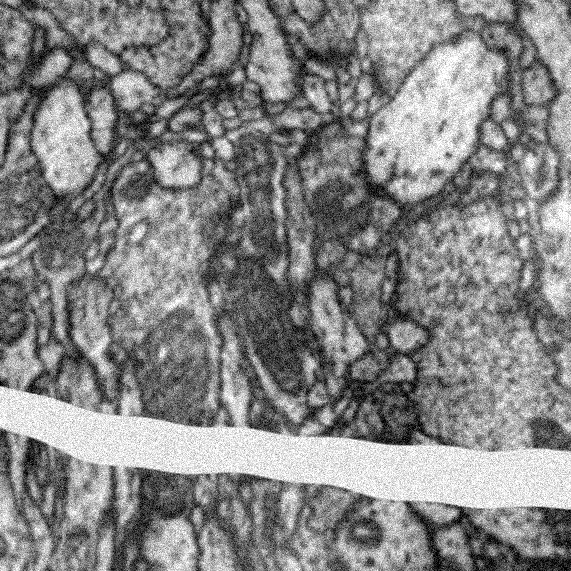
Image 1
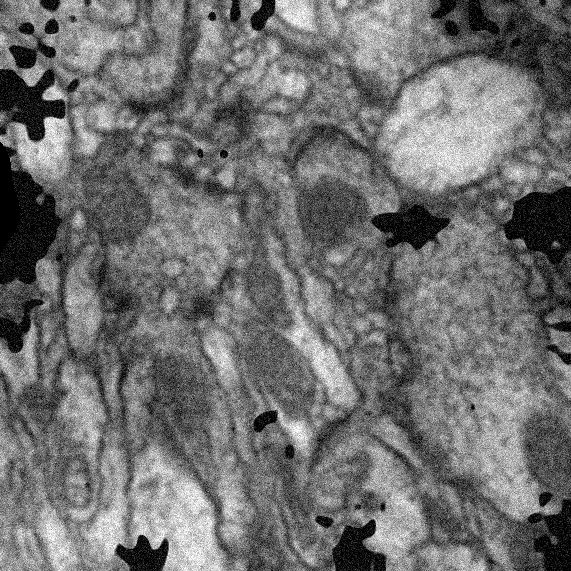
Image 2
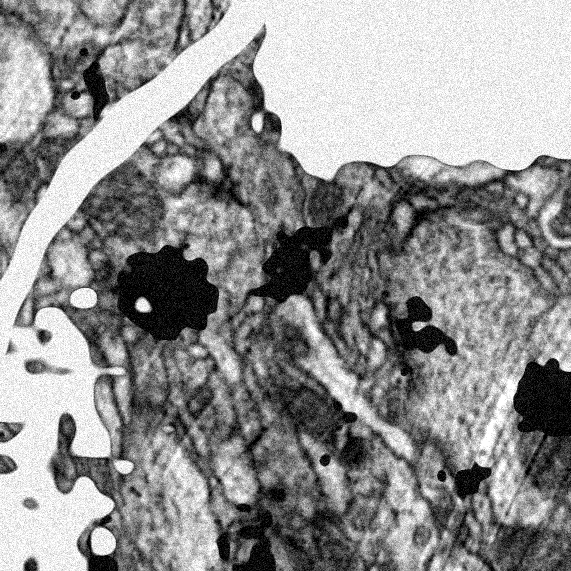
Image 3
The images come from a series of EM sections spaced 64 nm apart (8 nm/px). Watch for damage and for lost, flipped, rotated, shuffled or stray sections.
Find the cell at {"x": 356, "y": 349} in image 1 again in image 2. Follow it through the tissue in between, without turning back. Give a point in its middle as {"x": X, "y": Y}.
{"x": 320, "y": 296}

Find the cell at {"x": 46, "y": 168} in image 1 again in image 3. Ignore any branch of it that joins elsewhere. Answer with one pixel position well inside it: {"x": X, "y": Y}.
{"x": 20, "y": 65}

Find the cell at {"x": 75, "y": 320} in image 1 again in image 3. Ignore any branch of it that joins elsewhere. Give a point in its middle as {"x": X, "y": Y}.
{"x": 67, "y": 260}

